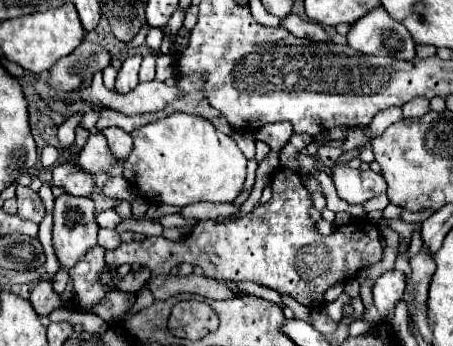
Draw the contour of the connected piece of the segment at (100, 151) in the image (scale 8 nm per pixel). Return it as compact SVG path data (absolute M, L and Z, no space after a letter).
M101 133L89 137L89 141L85 143L85 147L79 153L79 165L85 171L95 173L95 175L107 173L109 167L115 165L115 159L111 157L107 141L105 141L105 137Z

